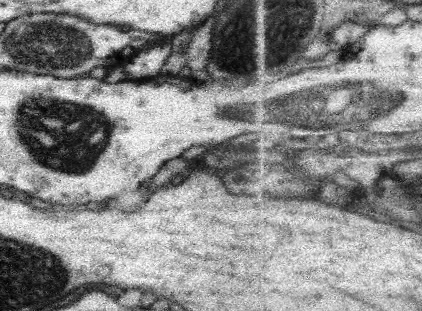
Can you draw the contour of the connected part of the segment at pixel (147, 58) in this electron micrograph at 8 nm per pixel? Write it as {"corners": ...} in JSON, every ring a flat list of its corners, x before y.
{"corners":[[167,41,157,44,154,42,145,49,138,50,127,62,120,66,125,81,159,80,161,65,169,54]]}

